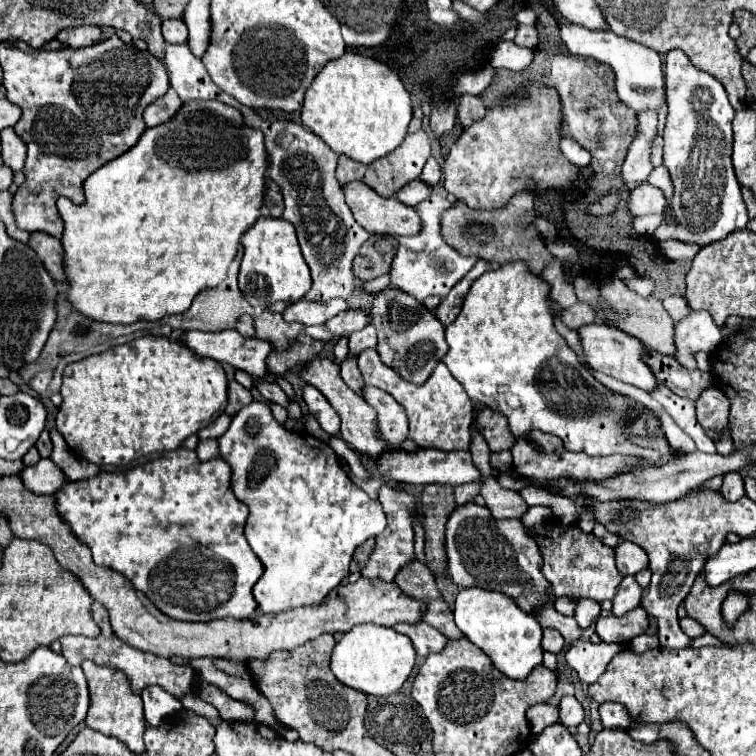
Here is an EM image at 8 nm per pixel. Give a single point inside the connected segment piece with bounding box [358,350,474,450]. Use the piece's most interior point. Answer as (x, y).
(440, 413)

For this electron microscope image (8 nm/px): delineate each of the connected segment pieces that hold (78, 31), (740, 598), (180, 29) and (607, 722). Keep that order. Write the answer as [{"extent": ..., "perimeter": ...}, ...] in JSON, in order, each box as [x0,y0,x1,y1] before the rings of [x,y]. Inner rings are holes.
[{"extent":[56,26,100,48],"perimeter":[[[76,26],[72,30],[60,30],[60,34],[56,36],[60,42],[68,44],[70,48],[82,48],[82,46],[90,46],[96,44],[100,40],[100,28],[98,26]]]},{"extent":[722,592,748,624],"perimeter":[[[730,592],[728,598],[724,600],[724,606],[722,606],[722,614],[724,614],[724,620],[734,624],[736,618],[746,610],[748,606],[748,598],[744,594],[736,594],[736,592]]]},{"extent":[162,20,188,44],"perimeter":[[[164,20],[162,22],[162,34],[168,44],[184,44],[188,30],[182,20]]]},{"extent":[598,702,632,728],"perimeter":[[[616,702],[600,704],[598,712],[604,728],[628,728],[632,724],[632,718],[628,718],[628,710],[624,710],[624,706]]]}]

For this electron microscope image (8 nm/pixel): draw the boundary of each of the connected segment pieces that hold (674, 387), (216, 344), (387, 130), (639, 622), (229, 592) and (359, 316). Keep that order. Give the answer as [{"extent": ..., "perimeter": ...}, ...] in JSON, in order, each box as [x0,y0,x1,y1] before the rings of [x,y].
[{"extent":[644,350,712,400],"perimeter":[[[648,350],[648,356],[644,356],[644,362],[652,366],[658,384],[668,386],[672,392],[676,392],[682,398],[698,400],[702,390],[712,386],[712,374],[702,370],[688,370],[676,362],[676,358],[668,358],[666,354]]]},{"extent":[182,330,272,378],"perimeter":[[[190,330],[182,342],[198,356],[208,356],[216,362],[232,364],[234,368],[246,370],[254,378],[266,376],[264,360],[272,350],[272,344],[266,340],[242,336],[238,330],[222,332]]]},{"extent":[302,52,412,164],"perimeter":[[[346,52],[328,62],[314,78],[302,106],[302,124],[322,138],[336,154],[372,164],[398,148],[412,120],[412,100],[398,74],[368,56]]]},{"extent":[596,606,648,642],"perimeter":[[[638,606],[636,610],[624,614],[622,618],[616,616],[600,616],[596,622],[596,634],[604,642],[630,642],[632,638],[644,634],[648,630],[648,614]]]},{"extent":[54,446,264,622],"perimeter":[[[180,446],[172,452],[164,452],[160,458],[156,458],[152,462],[130,468],[128,472],[100,472],[100,474],[86,478],[86,480],[66,482],[60,490],[54,492],[54,500],[56,500],[58,514],[70,524],[72,532],[80,538],[80,542],[84,542],[92,550],[94,562],[98,566],[112,568],[112,570],[120,572],[122,576],[126,576],[132,582],[132,586],[136,590],[144,592],[156,604],[156,608],[160,612],[164,612],[166,616],[170,616],[174,620],[186,620],[186,622],[208,622],[208,620],[216,620],[216,618],[242,620],[242,618],[248,618],[258,606],[254,596],[252,596],[252,586],[262,576],[264,568],[244,538],[244,524],[248,518],[248,506],[234,496],[232,486],[230,486],[230,478],[232,478],[232,470],[222,458],[212,458],[208,462],[200,462],[194,450]]]},{"extent":[324,308,370,338],"perimeter":[[[350,308],[350,310],[340,312],[338,316],[330,318],[330,320],[324,324],[324,328],[330,330],[332,336],[342,338],[342,336],[350,336],[350,334],[356,332],[356,330],[362,330],[362,328],[368,326],[368,324],[370,324],[370,316],[368,316],[366,312]]]}]

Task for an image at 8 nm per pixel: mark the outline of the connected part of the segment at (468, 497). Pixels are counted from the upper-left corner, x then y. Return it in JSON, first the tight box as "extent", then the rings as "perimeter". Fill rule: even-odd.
{"extent":[454,484,480,506],"perimeter":[[[464,484],[454,488],[454,500],[458,506],[472,502],[480,494],[480,484]]]}

